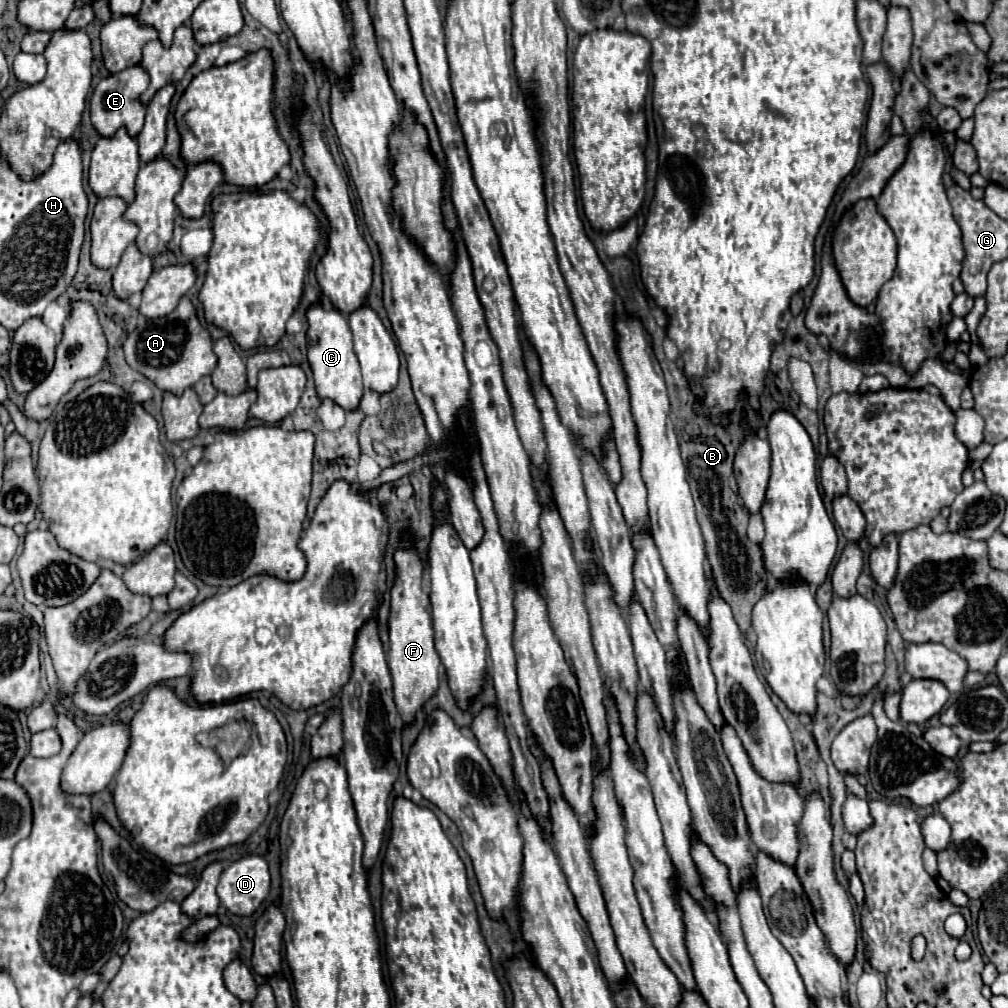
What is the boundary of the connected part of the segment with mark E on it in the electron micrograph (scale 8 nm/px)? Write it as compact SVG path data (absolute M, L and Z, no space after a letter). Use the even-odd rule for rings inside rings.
M131 66L131 68L125 68L123 72L103 78L95 86L89 102L89 114L91 114L91 124L95 132L103 138L111 138L119 128L125 128L129 136L137 138L145 120L145 106L139 102L139 96L141 92L147 90L147 86L149 86L149 76L141 66Z

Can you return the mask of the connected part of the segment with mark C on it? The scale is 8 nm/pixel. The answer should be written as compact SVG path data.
M321 300L313 302L307 312L307 358L311 364L315 386L319 398L331 398L345 410L357 410L359 400L363 396L363 382L361 382L361 368L357 356L353 352L351 328L347 318L337 308L327 308Z

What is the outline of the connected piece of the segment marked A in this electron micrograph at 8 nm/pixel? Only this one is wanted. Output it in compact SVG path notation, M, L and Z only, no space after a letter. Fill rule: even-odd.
M185 296L169 316L145 320L141 328L135 328L125 340L123 350L125 360L133 370L149 378L159 390L173 392L175 396L181 396L183 390L191 388L199 378L211 374L217 366L217 356L211 348L211 336L197 320L195 308Z

